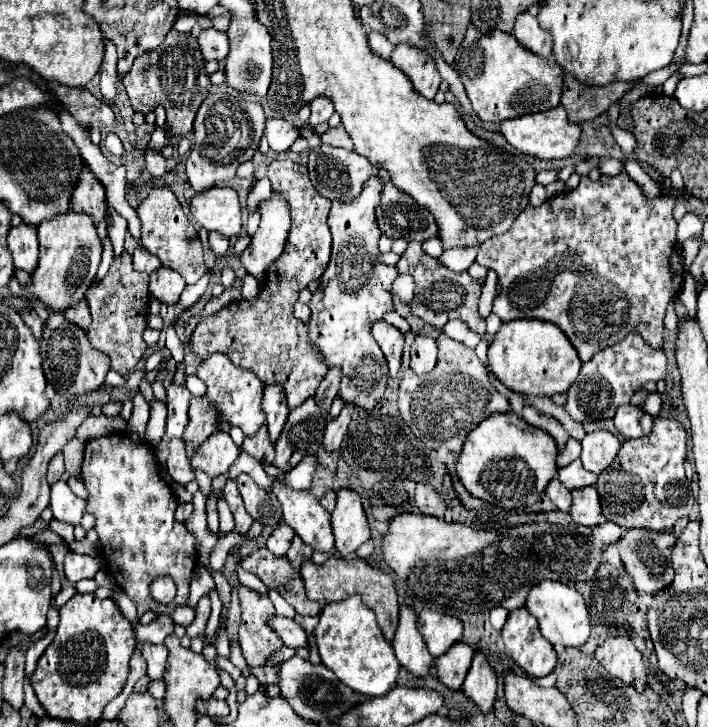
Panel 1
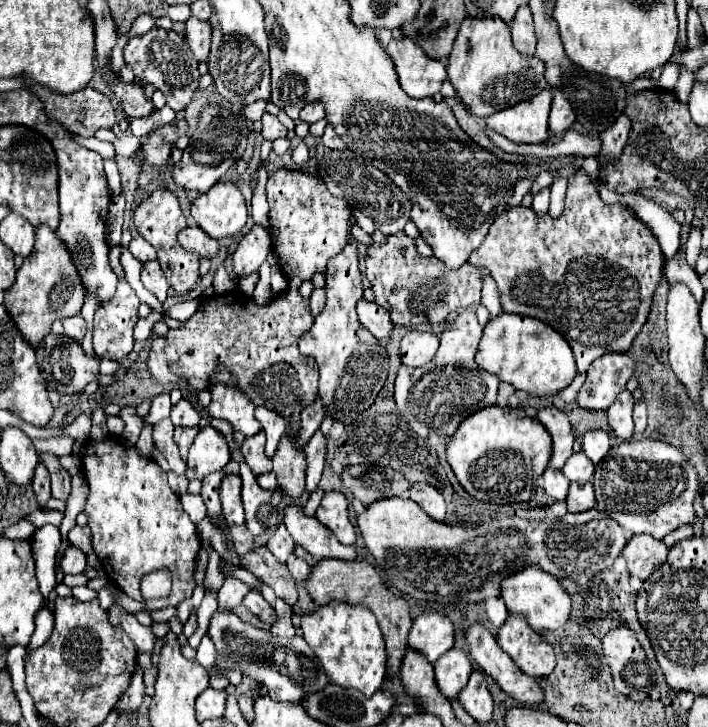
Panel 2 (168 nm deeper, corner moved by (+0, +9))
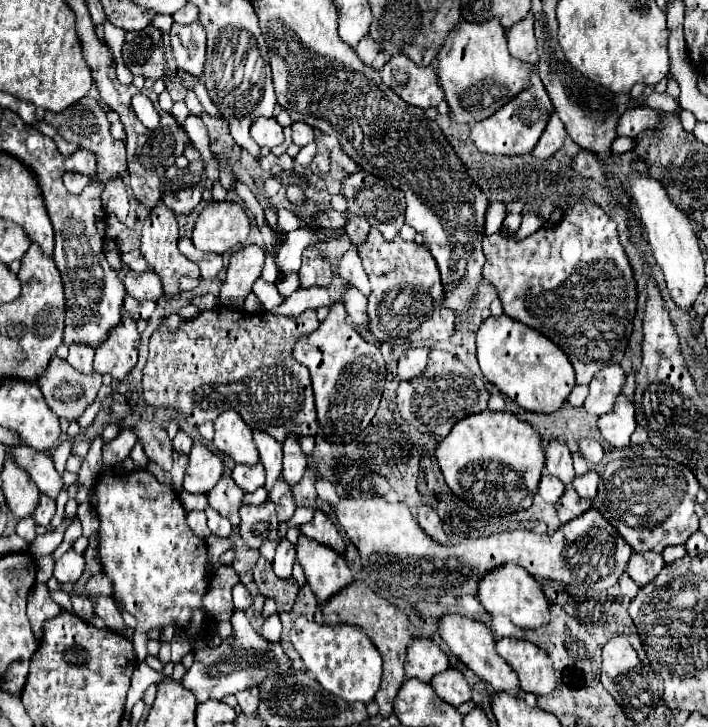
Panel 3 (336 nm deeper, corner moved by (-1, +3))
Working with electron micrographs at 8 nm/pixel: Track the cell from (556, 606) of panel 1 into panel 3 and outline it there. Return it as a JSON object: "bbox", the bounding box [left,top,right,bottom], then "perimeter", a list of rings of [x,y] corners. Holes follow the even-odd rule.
{"bbox":[478,563,550,629],"perimeter":[[[504,563],[498,569],[490,569],[490,573],[478,581],[478,601],[490,615],[506,615],[520,629],[536,629],[546,625],[550,619],[550,603],[540,585],[526,573],[526,569],[514,563]]]}

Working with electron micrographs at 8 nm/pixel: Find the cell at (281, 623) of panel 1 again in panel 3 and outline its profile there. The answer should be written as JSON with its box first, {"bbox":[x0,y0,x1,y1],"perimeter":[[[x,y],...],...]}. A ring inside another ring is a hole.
{"bbox":[232,583,252,611],"perimeter":[[[242,583],[232,587],[232,595],[234,595],[234,607],[246,611],[252,605],[252,595],[248,593],[248,589]]]}

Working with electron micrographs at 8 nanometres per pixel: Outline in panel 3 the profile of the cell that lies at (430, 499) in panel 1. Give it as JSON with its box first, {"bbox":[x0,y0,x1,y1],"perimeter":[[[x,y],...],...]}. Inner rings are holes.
{"bbox":[416,505,448,545],"perimeter":[[[428,505],[418,507],[418,511],[416,511],[416,521],[418,521],[418,525],[422,527],[422,531],[424,531],[426,535],[430,535],[430,537],[440,543],[440,545],[446,545],[446,543],[448,543],[448,537],[446,533],[444,533],[444,529],[442,529],[440,517],[438,517],[438,513],[436,513],[432,507],[428,507]]]}

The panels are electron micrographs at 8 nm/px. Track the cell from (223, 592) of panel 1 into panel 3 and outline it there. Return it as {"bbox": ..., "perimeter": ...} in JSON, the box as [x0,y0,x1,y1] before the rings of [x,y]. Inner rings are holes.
{"bbox":[182,609,298,703],"perimeter":[[[234,609],[232,615],[232,627],[236,633],[234,641],[222,641],[218,647],[206,647],[206,649],[194,649],[194,663],[182,677],[182,685],[190,689],[196,697],[196,703],[204,703],[206,699],[224,699],[226,695],[234,695],[250,685],[260,685],[268,675],[272,677],[274,673],[288,673],[288,667],[298,667],[294,665],[282,651],[280,643],[268,643],[262,637],[258,637],[258,631],[252,629],[248,623],[244,611]]]}

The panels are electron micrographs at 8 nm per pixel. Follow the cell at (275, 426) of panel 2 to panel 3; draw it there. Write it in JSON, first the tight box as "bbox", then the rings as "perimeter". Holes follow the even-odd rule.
{"bbox":[254,433,282,491],"perimeter":[[[254,433],[254,443],[256,443],[258,455],[260,455],[260,463],[264,465],[264,471],[266,471],[264,487],[266,487],[266,491],[270,491],[274,481],[282,473],[282,445],[266,433]]]}

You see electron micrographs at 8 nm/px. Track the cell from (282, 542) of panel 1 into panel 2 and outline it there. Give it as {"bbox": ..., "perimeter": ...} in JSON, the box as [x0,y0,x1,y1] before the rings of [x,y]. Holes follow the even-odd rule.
{"bbox":[267,523,295,563],"perimeter":[[[281,523],[281,525],[277,527],[277,531],[271,535],[271,539],[267,541],[267,547],[269,547],[269,551],[277,557],[277,561],[281,561],[281,563],[285,563],[287,557],[293,553],[295,543],[293,543],[293,537],[289,535],[289,531],[287,531],[287,527],[285,527],[283,523]]]}

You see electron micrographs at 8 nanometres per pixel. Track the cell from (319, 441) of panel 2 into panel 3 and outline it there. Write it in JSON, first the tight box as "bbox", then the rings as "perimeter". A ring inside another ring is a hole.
{"bbox":[292,469,316,507],"perimeter":[[[308,469],[308,471],[304,473],[304,477],[300,479],[300,483],[292,487],[296,507],[312,507],[312,505],[314,505],[314,499],[316,499],[314,481],[316,481],[316,479],[314,479],[314,471]]]}

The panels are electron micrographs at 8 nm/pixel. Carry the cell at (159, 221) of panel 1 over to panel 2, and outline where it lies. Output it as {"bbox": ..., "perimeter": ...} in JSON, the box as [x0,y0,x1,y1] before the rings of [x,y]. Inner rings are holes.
{"bbox":[133,187,199,293],"perimeter":[[[165,187],[155,189],[153,193],[145,195],[143,201],[137,205],[133,219],[135,219],[135,227],[137,227],[139,235],[155,247],[157,259],[165,271],[169,285],[179,293],[189,293],[191,289],[195,289],[195,283],[199,281],[199,255],[183,249],[177,239],[177,233],[187,227],[187,219],[183,215],[177,195]]]}

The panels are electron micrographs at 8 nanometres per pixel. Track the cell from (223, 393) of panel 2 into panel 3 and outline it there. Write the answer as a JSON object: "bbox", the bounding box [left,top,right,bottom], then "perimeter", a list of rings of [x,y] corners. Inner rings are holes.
{"bbox":[214,411,258,467],"perimeter":[[[234,411],[220,413],[214,421],[214,447],[234,459],[234,463],[242,463],[254,467],[258,463],[258,451],[252,439],[250,427],[238,417]]]}

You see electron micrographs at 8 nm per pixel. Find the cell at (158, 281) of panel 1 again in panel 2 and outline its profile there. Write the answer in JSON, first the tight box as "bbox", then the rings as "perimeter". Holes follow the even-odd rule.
{"bbox":[141,261,169,303],"perimeter":[[[149,261],[143,265],[143,273],[141,273],[141,281],[143,285],[163,303],[169,291],[169,283],[165,279],[165,273],[161,271],[161,265],[155,261]]]}

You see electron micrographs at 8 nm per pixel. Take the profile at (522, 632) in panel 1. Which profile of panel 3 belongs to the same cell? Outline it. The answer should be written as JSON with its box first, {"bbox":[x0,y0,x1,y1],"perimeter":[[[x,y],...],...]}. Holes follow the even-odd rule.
{"bbox":[496,639,556,695],"perimeter":[[[500,639],[496,641],[496,651],[506,659],[506,663],[516,671],[520,689],[534,695],[548,695],[556,687],[554,667],[546,651],[536,647],[526,639]]]}

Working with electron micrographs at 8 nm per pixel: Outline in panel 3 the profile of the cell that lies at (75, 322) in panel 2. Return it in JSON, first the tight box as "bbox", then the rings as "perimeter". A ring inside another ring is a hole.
{"bbox":[68,345,94,375],"perimeter":[[[70,345],[70,353],[68,353],[68,363],[80,371],[80,373],[86,373],[90,375],[94,369],[92,369],[92,359],[94,359],[94,347],[90,345]]]}

